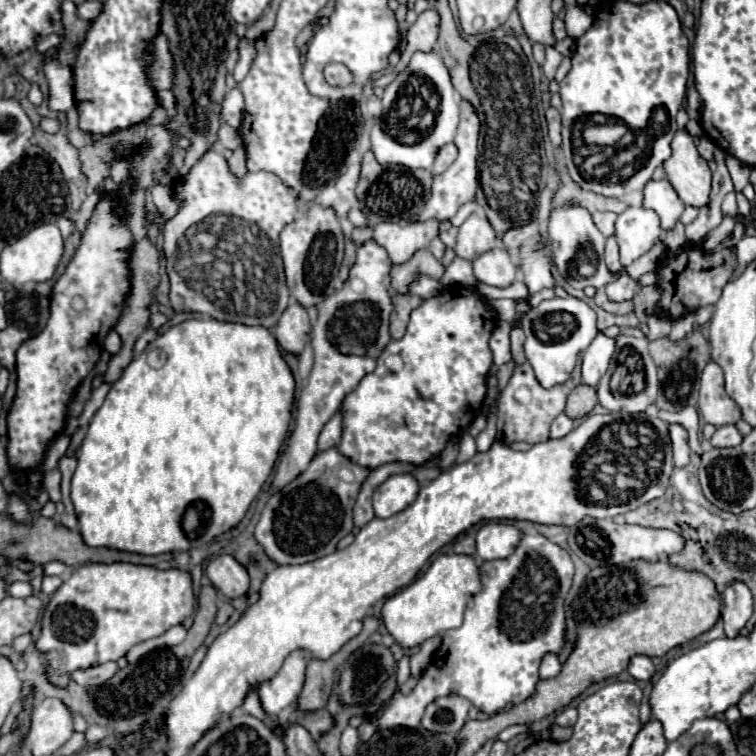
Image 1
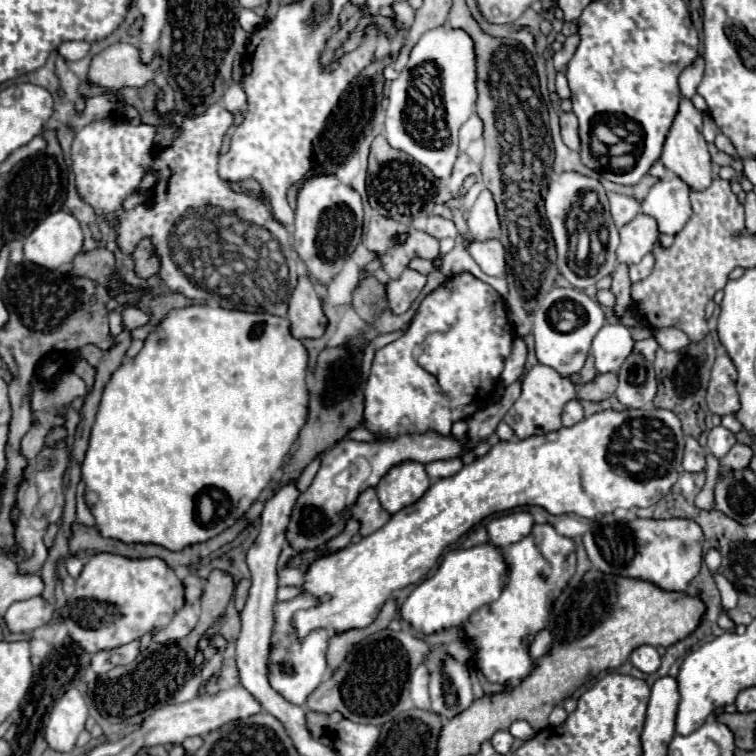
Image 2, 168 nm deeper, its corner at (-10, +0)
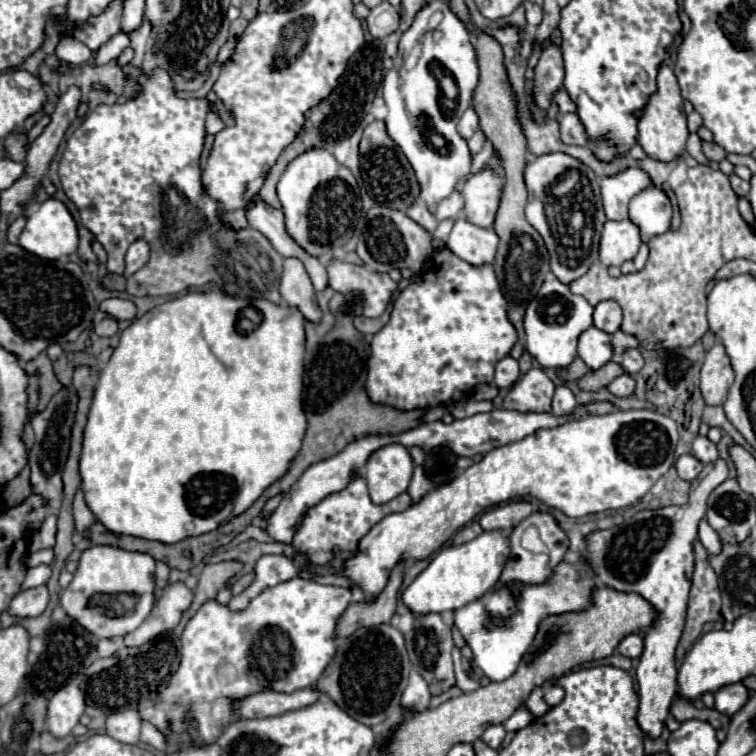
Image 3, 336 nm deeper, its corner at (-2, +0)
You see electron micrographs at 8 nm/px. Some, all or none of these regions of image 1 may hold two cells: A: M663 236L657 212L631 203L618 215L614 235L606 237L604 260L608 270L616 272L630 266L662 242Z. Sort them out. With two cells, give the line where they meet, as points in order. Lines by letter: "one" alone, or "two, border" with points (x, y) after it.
A: two, border (614, 234), (618, 245), (619, 262), (622, 266)

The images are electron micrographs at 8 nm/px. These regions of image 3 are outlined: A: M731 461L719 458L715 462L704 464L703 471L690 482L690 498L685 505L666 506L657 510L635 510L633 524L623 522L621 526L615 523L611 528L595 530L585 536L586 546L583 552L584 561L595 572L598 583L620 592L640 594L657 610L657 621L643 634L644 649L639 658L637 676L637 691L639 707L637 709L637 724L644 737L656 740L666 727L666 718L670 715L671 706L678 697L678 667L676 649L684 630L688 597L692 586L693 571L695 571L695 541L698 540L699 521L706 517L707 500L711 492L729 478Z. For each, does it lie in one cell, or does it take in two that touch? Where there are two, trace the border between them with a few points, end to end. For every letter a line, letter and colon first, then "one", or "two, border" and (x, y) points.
A: one

